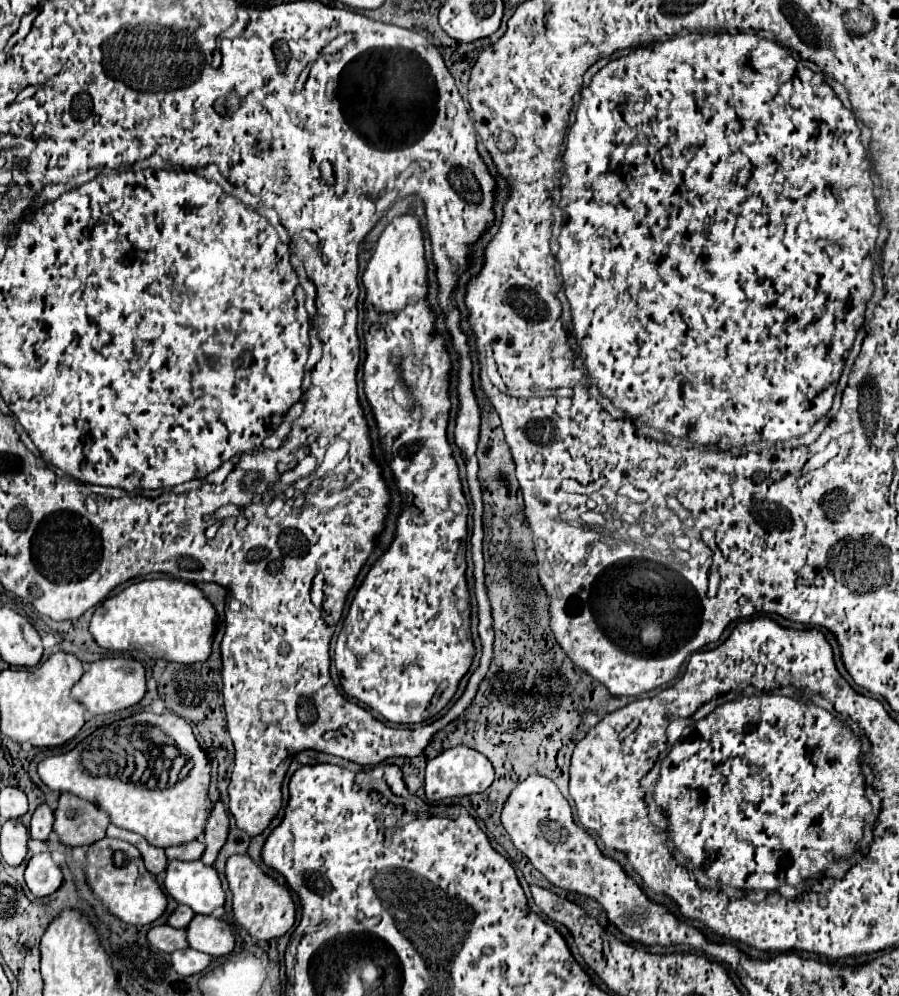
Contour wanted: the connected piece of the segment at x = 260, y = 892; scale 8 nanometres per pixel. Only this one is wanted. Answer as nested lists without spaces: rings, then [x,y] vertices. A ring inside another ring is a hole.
[[[248,854],[240,856],[230,856],[226,862],[226,878],[230,884],[232,892],[232,912],[234,920],[248,930],[248,934],[256,940],[270,940],[270,938],[280,938],[284,936],[292,924],[294,924],[294,902],[290,892],[276,884],[268,874],[264,874]]]

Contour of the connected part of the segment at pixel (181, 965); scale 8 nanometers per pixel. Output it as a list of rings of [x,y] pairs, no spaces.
[[[192,948],[176,950],[176,952],[170,954],[170,958],[172,958],[174,970],[182,976],[190,976],[190,974],[198,974],[198,972],[206,970],[206,966],[212,960],[208,954],[202,954],[202,952],[192,950]]]

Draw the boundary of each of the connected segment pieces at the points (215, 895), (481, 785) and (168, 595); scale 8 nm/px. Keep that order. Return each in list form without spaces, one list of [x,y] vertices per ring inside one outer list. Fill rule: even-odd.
[[[170,860],[166,866],[164,888],[178,904],[190,906],[196,914],[212,914],[218,906],[224,904],[224,890],[222,890],[220,878],[218,878],[216,870],[212,866],[202,864],[202,860],[194,860],[194,862]]]
[[[454,746],[428,762],[424,790],[428,800],[444,800],[444,798],[482,792],[492,784],[492,780],[494,780],[494,768],[486,756],[466,746]]]
[[[152,578],[130,584],[106,598],[94,610],[90,634],[98,646],[118,652],[144,652],[148,658],[162,658],[178,664],[202,662],[210,656],[216,626],[216,610],[190,582]]]

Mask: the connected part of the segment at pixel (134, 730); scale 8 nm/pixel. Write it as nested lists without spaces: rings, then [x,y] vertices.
[[[144,712],[126,720],[118,720],[112,726],[102,726],[92,736],[82,740],[74,750],[60,756],[48,756],[38,762],[38,774],[50,790],[72,792],[82,800],[94,802],[110,816],[114,826],[144,836],[152,846],[168,848],[190,842],[202,834],[206,824],[210,764],[200,744],[196,742],[190,724],[176,714],[156,716],[152,712]]]

